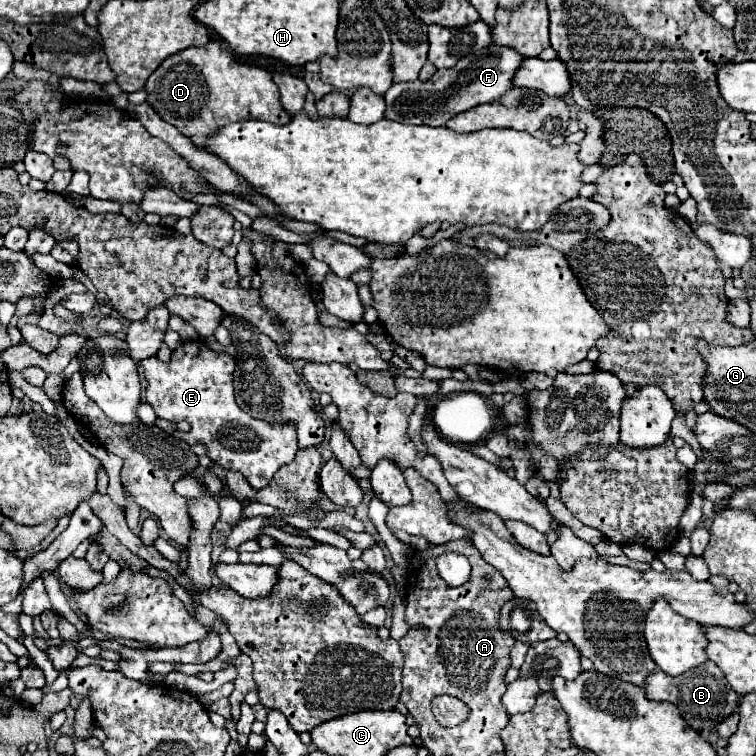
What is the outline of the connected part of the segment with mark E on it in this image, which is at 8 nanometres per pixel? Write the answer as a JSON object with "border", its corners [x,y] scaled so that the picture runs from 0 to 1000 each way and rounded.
{"border":[[[247,450],[239,452],[234,463],[229,463],[224,479],[213,479],[208,471],[200,471],[184,479],[189,487],[189,497],[194,503],[192,513],[192,532],[197,532],[210,553],[224,558],[250,558],[250,569],[234,569],[229,577],[245,582],[247,587],[269,585],[276,593],[276,603],[295,619],[316,622],[335,646],[348,646],[358,638],[366,619],[382,614],[393,598],[393,571],[390,561],[358,561],[351,556],[337,556],[327,545],[321,545],[311,532],[308,519],[308,492],[311,492],[311,474],[298,466],[282,466],[269,450]]]}

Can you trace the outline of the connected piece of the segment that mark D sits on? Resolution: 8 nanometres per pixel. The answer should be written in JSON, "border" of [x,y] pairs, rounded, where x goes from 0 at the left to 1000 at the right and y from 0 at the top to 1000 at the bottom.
{"border":[[[276,56],[266,63],[245,63],[224,74],[194,103],[192,122],[194,138],[263,196],[279,175],[311,159],[348,159],[358,164],[385,161],[385,153],[372,140],[369,119],[358,98],[340,87],[313,85],[308,71],[292,56]]]}

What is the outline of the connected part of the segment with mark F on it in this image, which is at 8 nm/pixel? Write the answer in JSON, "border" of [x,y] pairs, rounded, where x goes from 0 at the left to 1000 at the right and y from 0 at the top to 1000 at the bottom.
{"border":[[[649,56],[644,63],[607,79],[599,90],[578,93],[565,108],[549,106],[536,111],[520,111],[509,124],[509,156],[536,164],[589,167],[591,159],[602,151],[642,135],[655,135],[668,122],[673,122],[679,116],[679,101],[687,93],[687,85],[692,85],[692,79],[694,77],[687,69],[681,69],[681,63]]]}

